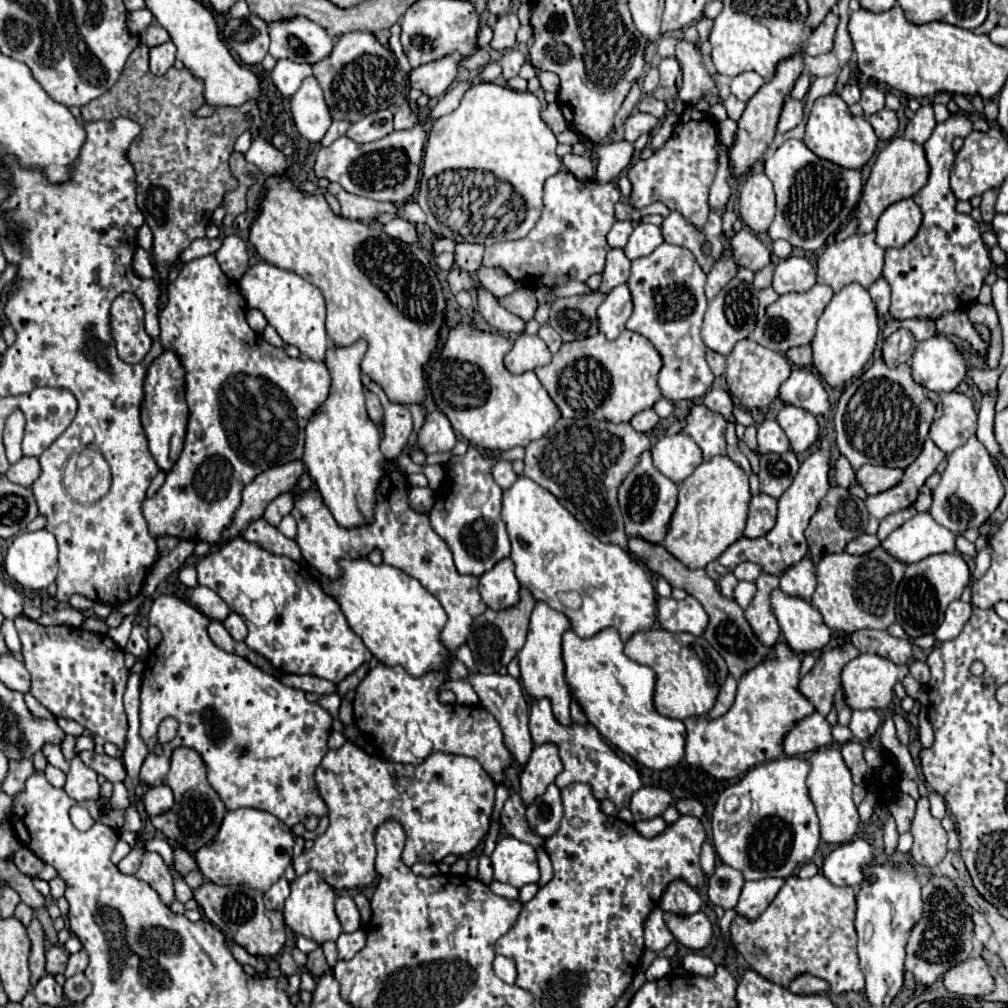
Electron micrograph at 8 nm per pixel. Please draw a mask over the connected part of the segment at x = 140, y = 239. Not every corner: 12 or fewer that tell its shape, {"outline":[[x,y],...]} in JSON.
{"outline":[[143,223],[137,231],[137,243],[151,251],[153,235]]}

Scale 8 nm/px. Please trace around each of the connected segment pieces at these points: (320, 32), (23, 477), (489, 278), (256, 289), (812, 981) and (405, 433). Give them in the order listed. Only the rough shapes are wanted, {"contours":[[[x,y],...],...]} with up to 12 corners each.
{"contours":[[[305,17],[269,23],[269,55],[315,65],[333,51]],[[37,457],[9,467],[9,481],[29,487],[41,473]],[[479,267],[477,279],[495,297],[523,285],[501,267]],[[259,261],[239,289],[287,345],[325,361],[325,299]],[[799,975],[789,985],[797,995],[813,995],[829,985],[813,975]],[[375,383],[385,409],[381,451],[395,459],[413,431],[411,411],[393,405]]]}

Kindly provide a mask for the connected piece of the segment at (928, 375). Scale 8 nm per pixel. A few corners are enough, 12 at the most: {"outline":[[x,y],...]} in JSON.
{"outline":[[937,333],[917,343],[913,379],[955,391],[971,355]]}

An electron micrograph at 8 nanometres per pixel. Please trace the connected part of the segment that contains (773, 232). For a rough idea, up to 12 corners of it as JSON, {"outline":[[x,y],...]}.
{"outline":[[799,139],[765,161],[777,195],[767,229],[805,251],[847,223],[861,169]]}

